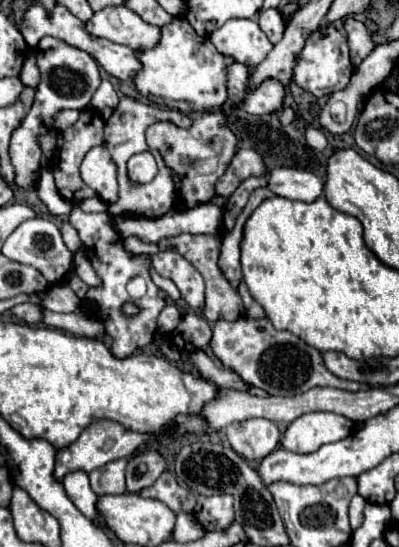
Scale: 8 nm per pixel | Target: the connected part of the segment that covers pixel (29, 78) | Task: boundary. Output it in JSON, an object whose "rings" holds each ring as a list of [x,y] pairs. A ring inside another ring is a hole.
{"rings":[[[29,55],[25,59],[25,65],[23,65],[23,71],[21,71],[21,81],[23,85],[31,85],[31,89],[37,89],[39,85],[39,67],[35,65],[35,57]]]}

